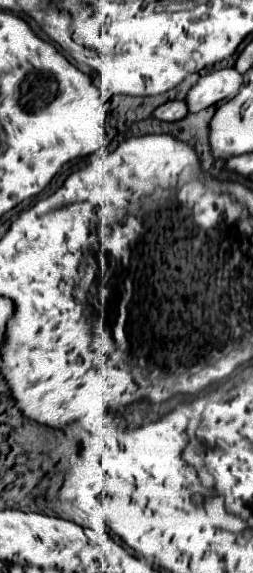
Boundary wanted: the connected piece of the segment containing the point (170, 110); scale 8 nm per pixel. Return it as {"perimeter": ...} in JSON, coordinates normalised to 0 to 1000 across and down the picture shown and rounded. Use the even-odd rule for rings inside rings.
{"perimeter":[[[664,176],[609,194],[609,204],[640,211],[711,211],[735,201],[743,201],[743,183],[727,176]]]}

